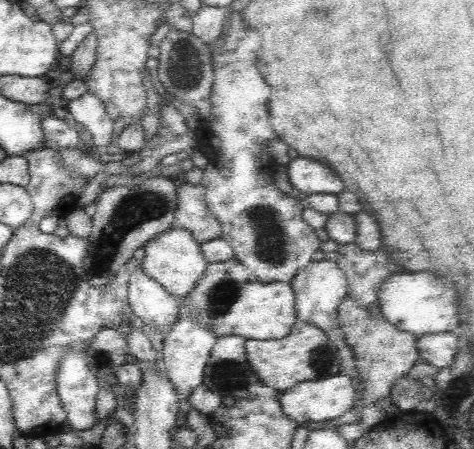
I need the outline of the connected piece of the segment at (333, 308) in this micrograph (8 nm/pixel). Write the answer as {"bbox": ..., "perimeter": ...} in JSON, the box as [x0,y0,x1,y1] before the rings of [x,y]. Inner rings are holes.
{"bbox":[290,260,359,391],"perimeter":[[[311,260],[307,267],[299,269],[290,284],[291,288],[293,288],[297,320],[310,323],[328,335],[328,338],[336,345],[339,357],[342,360],[340,365],[341,373],[351,377],[358,391],[359,380],[358,375],[356,375],[355,358],[338,326],[339,305],[348,297],[348,281],[345,274],[333,261]]]}

